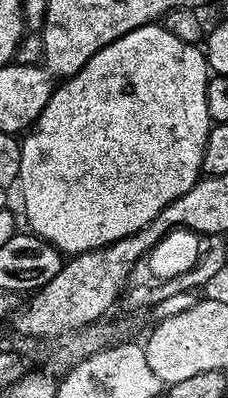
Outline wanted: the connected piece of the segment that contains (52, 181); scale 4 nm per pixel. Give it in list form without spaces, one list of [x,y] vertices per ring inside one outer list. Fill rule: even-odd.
[[[161,23],[144,25],[135,31],[127,31],[127,35],[115,39],[115,43],[107,43],[107,47],[95,51],[95,55],[87,59],[87,63],[80,71],[64,78],[54,88],[47,107],[43,107],[39,119],[24,134],[21,141],[21,158],[16,184],[21,185],[21,201],[25,204],[25,217],[29,220],[28,228],[43,240],[52,243],[62,255],[86,253],[92,249],[107,247],[119,239],[127,239],[127,235],[135,235],[135,231],[147,227],[147,223],[154,221],[172,201],[179,199],[179,195],[187,195],[187,191],[191,191],[193,184],[202,176],[203,151],[211,128],[207,111],[207,87],[210,76],[204,52],[197,45],[171,35],[171,31],[167,31]]]

